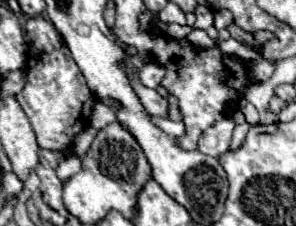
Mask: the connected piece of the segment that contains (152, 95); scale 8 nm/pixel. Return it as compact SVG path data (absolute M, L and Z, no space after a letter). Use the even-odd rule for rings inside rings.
M138 78L132 80L132 86L140 98L140 102L144 104L144 108L148 110L148 114L152 116L160 116L160 118L168 118L168 100L162 98L156 90L150 90L146 86L142 86L138 82Z

